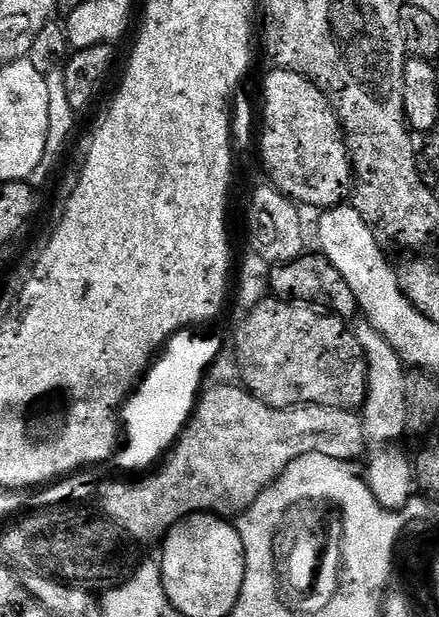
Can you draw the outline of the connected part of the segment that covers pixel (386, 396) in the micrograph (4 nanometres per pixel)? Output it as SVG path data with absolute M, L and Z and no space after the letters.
M365 321L358 322L353 324L352 330L362 346L362 352L366 354L366 399L360 408L366 442L364 478L382 508L386 511L401 512L409 499L415 498L416 495L416 471L412 466L411 456L410 459L406 456L406 447L402 444L402 439L407 438L406 372L408 368L396 353L396 349L388 345L388 341L373 325Z

